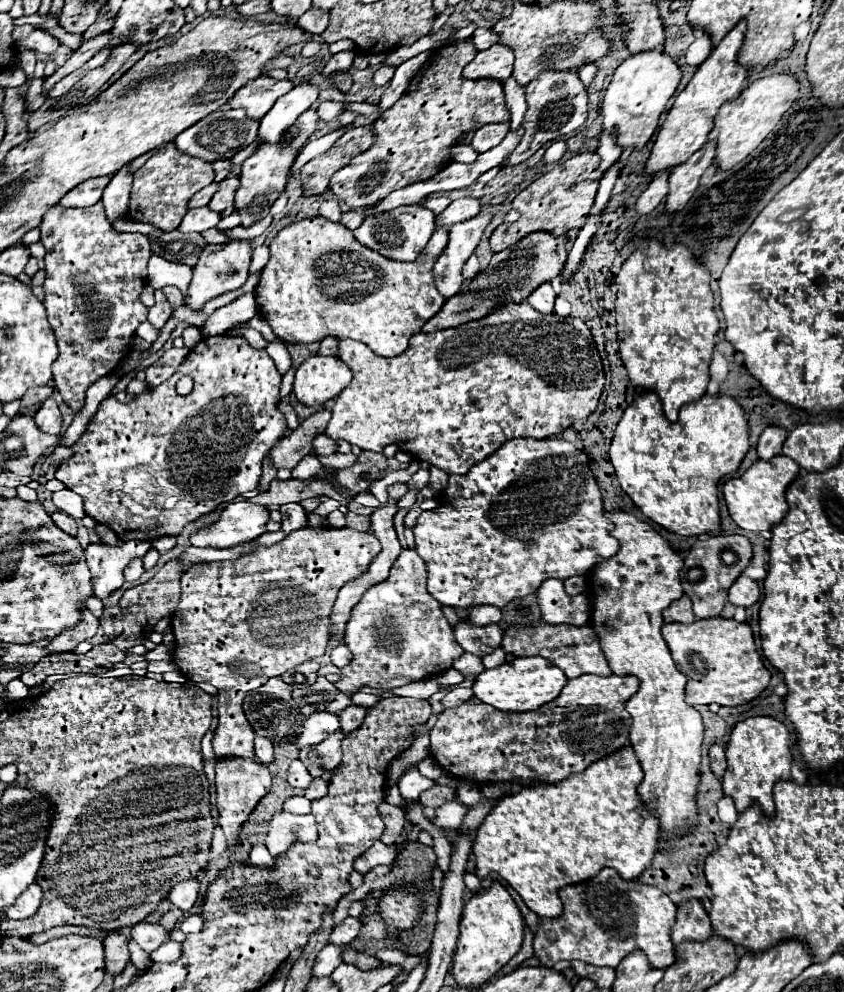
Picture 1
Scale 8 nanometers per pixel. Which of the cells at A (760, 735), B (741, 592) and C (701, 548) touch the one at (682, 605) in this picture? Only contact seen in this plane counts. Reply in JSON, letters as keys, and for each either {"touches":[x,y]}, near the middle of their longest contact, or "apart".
{"A":"apart","B":"apart","C":{"touches":[692,605]}}

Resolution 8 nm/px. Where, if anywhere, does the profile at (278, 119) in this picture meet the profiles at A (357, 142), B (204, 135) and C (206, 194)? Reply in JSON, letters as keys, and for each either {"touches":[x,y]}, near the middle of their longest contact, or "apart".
{"A":"apart","B":{"touches":[258,129]},"C":"apart"}

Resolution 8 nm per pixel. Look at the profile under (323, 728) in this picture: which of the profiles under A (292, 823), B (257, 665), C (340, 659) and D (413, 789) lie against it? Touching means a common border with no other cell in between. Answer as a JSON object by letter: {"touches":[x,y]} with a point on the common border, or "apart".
{"A":"apart","B":"apart","C":"apart","D":"apart"}

